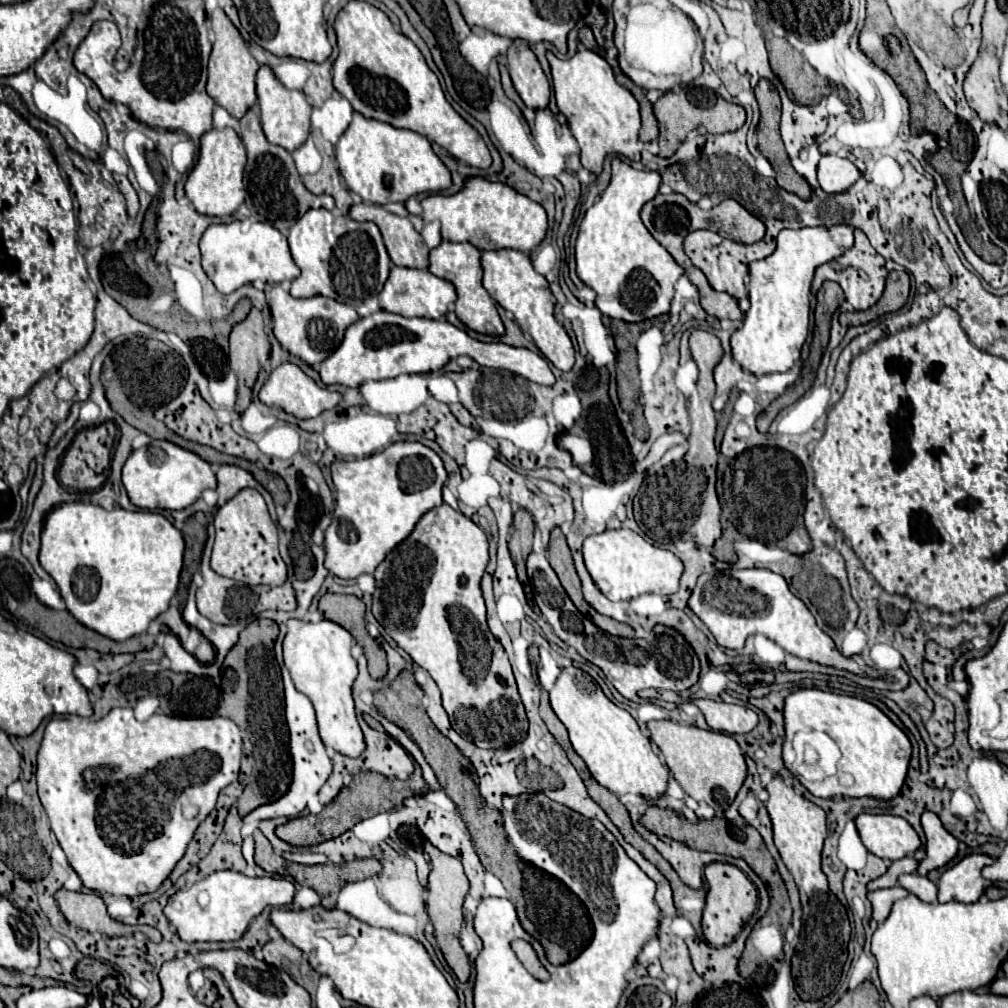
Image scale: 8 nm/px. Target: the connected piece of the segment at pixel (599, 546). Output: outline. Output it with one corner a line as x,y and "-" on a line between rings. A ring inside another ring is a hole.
604,530
602,534
588,536
582,546
584,564
608,600
632,600
640,594
674,594
684,570
682,562
670,552
647,542
632,530

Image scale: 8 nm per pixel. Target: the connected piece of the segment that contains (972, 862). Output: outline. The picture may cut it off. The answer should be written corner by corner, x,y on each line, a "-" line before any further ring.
966,854
954,866
950,866
938,880
938,900
940,902
976,902
982,896
984,878
980,870
992,864
986,854

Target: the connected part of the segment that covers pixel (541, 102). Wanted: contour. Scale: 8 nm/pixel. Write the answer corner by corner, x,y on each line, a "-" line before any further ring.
514,42
508,48
508,72
512,84
528,108
546,108
550,100
548,78
542,72
534,52
526,42

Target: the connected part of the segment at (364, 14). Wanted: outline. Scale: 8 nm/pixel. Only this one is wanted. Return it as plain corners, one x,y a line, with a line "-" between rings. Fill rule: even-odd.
348,2
338,12
334,30
338,38
338,58
332,72
334,86
356,112
396,128
418,132
474,168
488,168
492,164
478,130
450,106
418,46
398,32
382,10
368,2

